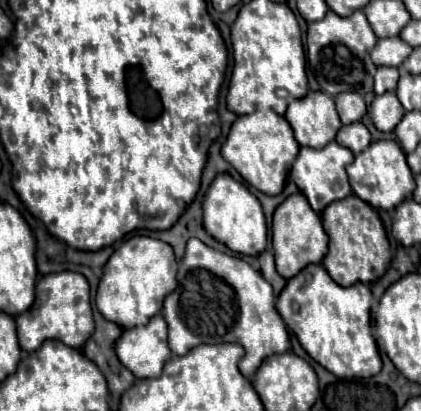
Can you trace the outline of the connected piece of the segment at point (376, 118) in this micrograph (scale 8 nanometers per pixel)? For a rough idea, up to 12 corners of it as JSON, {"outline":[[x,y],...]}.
{"outline":[[383,93],[371,103],[373,125],[391,133],[405,109],[395,93]]}

